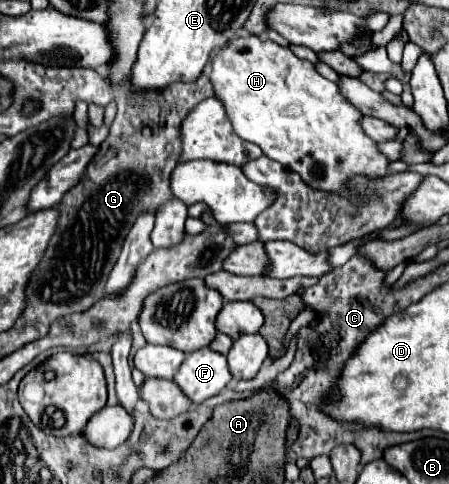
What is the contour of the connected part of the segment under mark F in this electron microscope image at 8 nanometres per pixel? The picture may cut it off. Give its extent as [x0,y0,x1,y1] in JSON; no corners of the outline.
[173,348,231,404]

